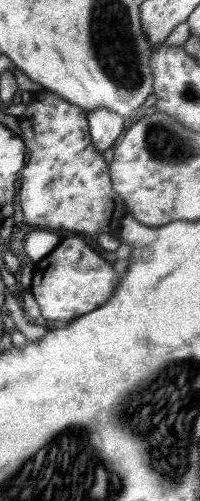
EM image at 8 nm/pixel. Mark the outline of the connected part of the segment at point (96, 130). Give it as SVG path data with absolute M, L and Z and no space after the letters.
M95 109L87 114L90 141L97 153L107 151L113 146L115 139L123 133L124 121L121 115L109 109Z

